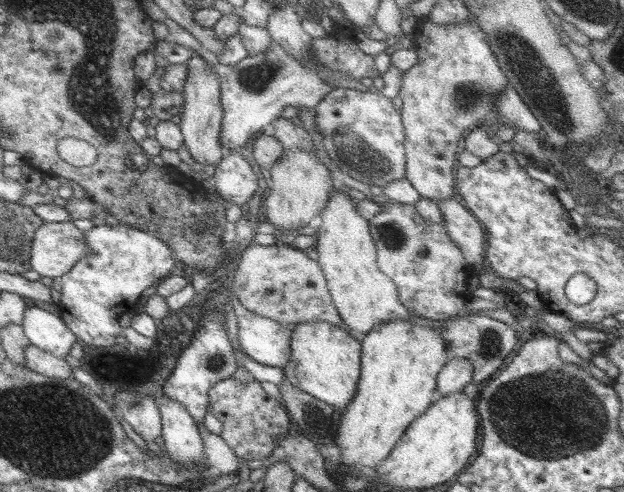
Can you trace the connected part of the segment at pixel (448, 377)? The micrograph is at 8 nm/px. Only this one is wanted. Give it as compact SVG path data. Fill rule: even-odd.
M458 357L448 360L436 376L436 399L462 391L466 385L472 383L472 376L474 369L470 361Z

